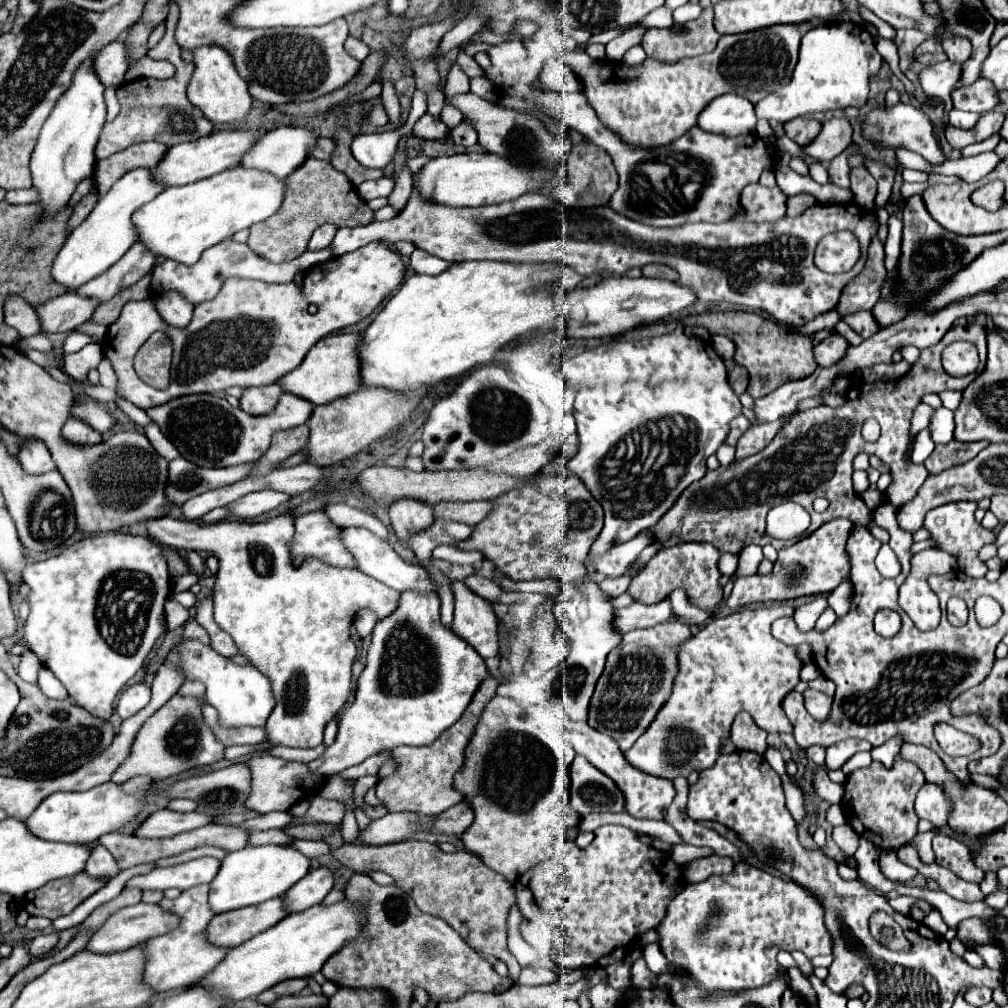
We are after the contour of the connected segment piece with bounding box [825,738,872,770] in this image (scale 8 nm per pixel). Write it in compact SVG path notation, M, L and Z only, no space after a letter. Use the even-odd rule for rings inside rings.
M847 738L843 742L837 742L833 746L827 748L827 756L825 756L825 766L829 770L835 770L835 768L841 768L847 758L851 758L855 752L870 751L872 749L871 744L866 740L857 740L855 738ZM833 752L837 752L837 756L833 756ZM835 760L835 764L833 764Z

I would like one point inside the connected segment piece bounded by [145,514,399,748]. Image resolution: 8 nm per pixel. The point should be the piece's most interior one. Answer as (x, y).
(291, 621)

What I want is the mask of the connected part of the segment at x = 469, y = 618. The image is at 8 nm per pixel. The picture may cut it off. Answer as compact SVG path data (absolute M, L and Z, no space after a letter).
M453 582L455 620L453 632L463 636L481 656L497 656L497 616L485 598L475 596L463 582Z

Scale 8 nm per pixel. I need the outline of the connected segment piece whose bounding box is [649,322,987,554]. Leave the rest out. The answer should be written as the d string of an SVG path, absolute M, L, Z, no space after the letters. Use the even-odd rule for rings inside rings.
M977 322L957 324L943 336L939 344L921 350L919 360L903 378L881 380L873 384L855 382L849 388L851 392L847 392L847 404L841 408L829 408L821 404L809 410L789 414L777 436L767 444L767 448L743 460L735 460L729 466L709 470L701 480L687 486L673 504L673 508L669 508L665 516L661 516L657 524L649 528L655 544L661 544L663 550L683 542L711 542L719 552L733 554L739 554L749 544L773 544L777 550L781 550L783 542L767 536L765 532L765 516L769 508L781 504L783 500L793 500L811 514L811 532L839 516L849 518L855 524L867 526L873 520L871 510L861 502L851 484L851 460L861 452L877 454L885 464L891 466L893 482L887 488L888 496L885 495L885 498L892 504L894 497L894 506L900 508L917 494L919 486L927 478L927 470L923 466L907 464L903 460L909 444L909 420L917 402L921 402L921 396L927 392L965 390L983 372L987 360L985 354L985 326ZM955 340L969 340L977 346L981 358L977 372L955 378L943 370L939 356L943 348ZM865 418L875 418L881 424L881 436L873 444L861 438L861 424ZM819 496L829 500L829 508L825 512L815 512L813 508L813 500Z

